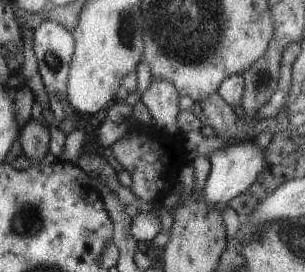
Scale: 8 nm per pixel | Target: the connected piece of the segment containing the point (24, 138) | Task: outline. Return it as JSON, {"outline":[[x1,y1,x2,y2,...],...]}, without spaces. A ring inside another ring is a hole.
{"outline":[[30,120,20,131,19,141,23,155,32,163,41,162,49,152,50,130,40,120]]}

